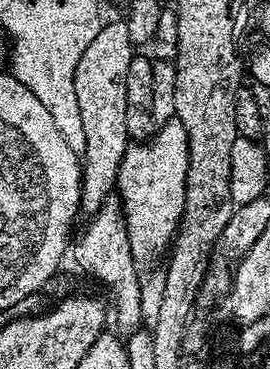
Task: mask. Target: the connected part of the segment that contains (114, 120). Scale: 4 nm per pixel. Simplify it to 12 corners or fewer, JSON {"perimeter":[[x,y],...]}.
{"perimeter":[[106,21],[75,68],[81,210],[114,193],[127,132],[125,21]]}

